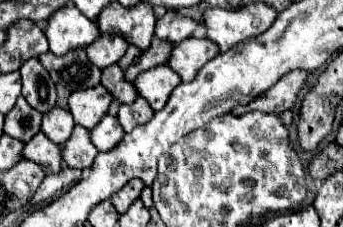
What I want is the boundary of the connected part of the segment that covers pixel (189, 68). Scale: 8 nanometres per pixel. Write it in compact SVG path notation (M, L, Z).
M189 37L189 39L183 39L181 43L173 45L173 51L171 51L171 57L169 57L167 65L183 81L193 81L197 71L207 61L211 61L217 53L219 53L219 49L209 39L193 39L193 37Z

